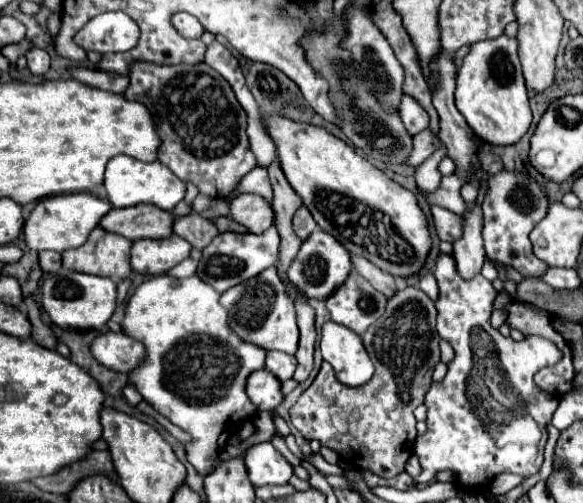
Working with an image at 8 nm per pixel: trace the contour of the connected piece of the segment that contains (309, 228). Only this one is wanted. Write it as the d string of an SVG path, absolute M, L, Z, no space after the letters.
M301 207L301 209L295 213L295 217L293 217L293 227L295 227L297 237L299 237L301 241L305 241L305 239L309 237L309 233L313 233L313 231L317 229L317 223L315 223L315 219L311 217L311 213L309 213L305 207Z

